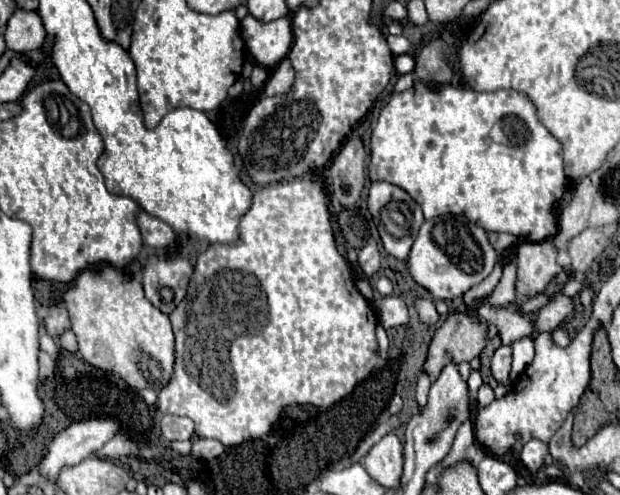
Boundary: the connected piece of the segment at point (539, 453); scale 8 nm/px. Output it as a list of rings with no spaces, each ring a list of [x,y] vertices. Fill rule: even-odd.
[[[532,439],[524,445],[524,449],[520,453],[520,459],[530,471],[536,471],[546,461],[546,455],[548,455],[548,445],[538,441],[538,439]]]

